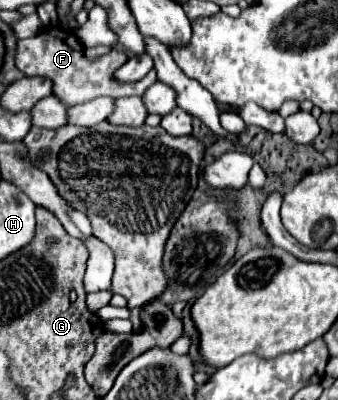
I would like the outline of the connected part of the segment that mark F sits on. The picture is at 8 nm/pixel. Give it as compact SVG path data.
M60 25L46 27L46 31L40 31L36 37L18 41L18 53L16 53L16 67L28 75L28 77L46 77L52 81L52 95L66 103L66 107L84 103L88 99L94 99L98 95L110 95L110 97L128 97L128 95L142 95L152 83L156 83L156 69L152 69L144 79L130 83L130 85L118 85L112 79L112 71L120 67L126 59L122 51L112 49L108 55L100 59L86 59L82 45L76 41L76 35L72 31L64 31Z

